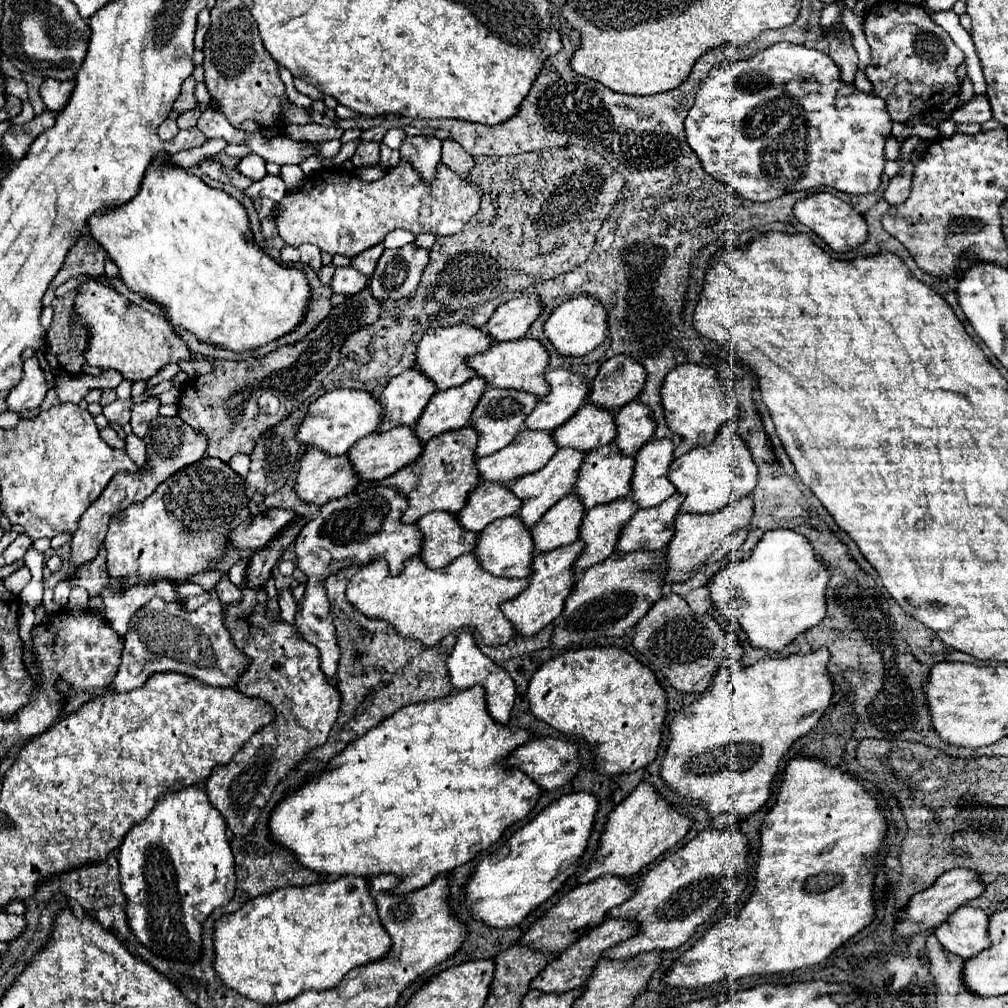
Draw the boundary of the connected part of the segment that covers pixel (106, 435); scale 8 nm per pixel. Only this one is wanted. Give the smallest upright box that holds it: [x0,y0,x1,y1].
[99,426,125,450]

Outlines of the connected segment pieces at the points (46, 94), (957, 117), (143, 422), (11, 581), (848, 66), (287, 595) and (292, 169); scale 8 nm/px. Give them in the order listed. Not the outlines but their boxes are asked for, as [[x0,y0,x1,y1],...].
[[39,78,73,110],[951,96,991,124],[131,398,159,438],[5,566,31,592],[827,28,857,84],[279,590,295,622],[281,165,306,191]]

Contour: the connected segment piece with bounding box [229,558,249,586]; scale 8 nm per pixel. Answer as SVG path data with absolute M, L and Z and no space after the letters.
M241 558L241 560L237 560L237 564L229 570L229 576L231 576L231 578L235 578L235 582L239 582L239 586L241 586L241 584L243 584L243 580L245 580L247 564L249 564L249 558Z

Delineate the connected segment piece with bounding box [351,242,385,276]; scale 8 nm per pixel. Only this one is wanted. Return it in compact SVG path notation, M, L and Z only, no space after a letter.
M381 242L381 244L375 244L373 248L367 248L367 250L365 250L365 252L361 252L359 256L351 258L351 266L353 266L353 268L357 268L359 272L363 272L365 276L371 276L371 274L373 274L373 270L375 270L375 266L377 266L379 256L383 254L383 250L385 250L383 242Z

